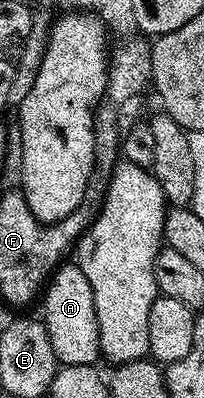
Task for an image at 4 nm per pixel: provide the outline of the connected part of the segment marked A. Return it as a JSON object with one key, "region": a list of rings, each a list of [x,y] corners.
{"region":[[[61,263],[52,273],[42,292],[43,300],[42,319],[48,331],[50,346],[54,346],[57,361],[61,365],[95,365],[101,359],[100,339],[98,338],[100,327],[94,310],[94,294],[90,290],[90,282],[86,282],[86,274],[82,274],[79,264]]]}

